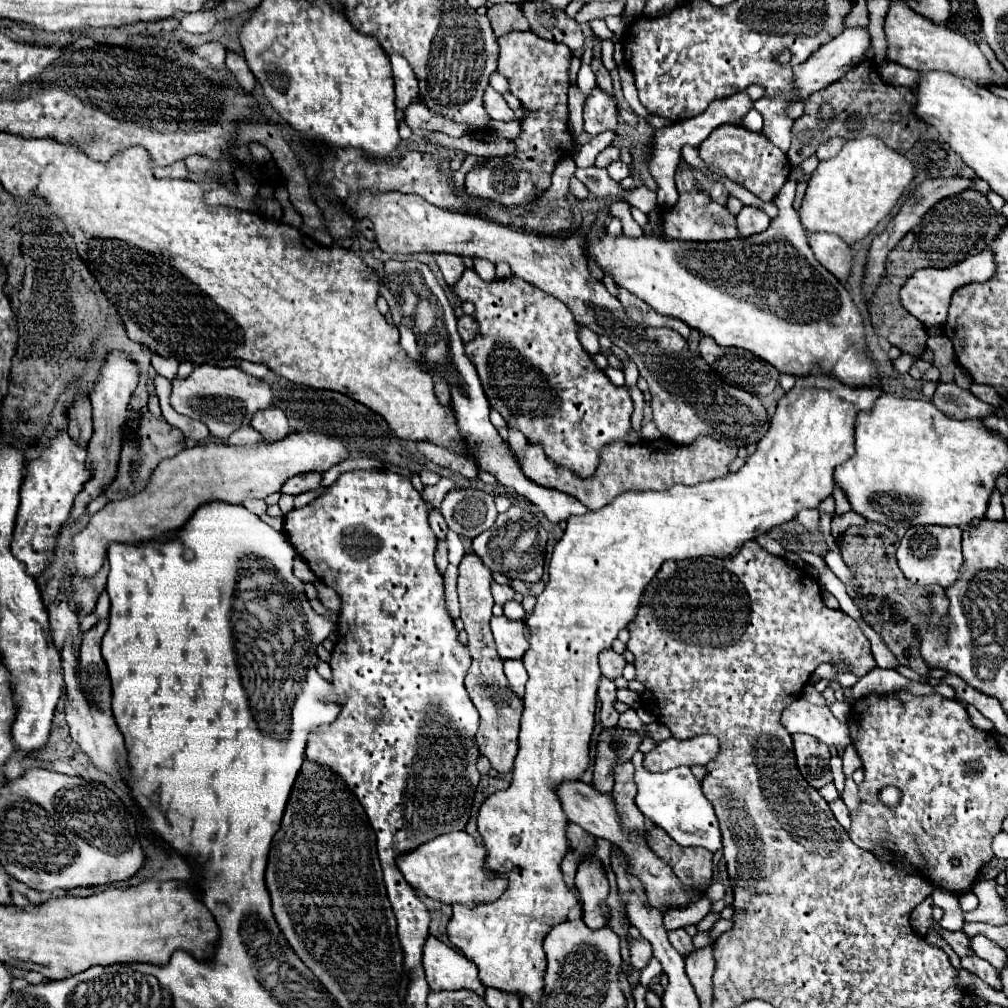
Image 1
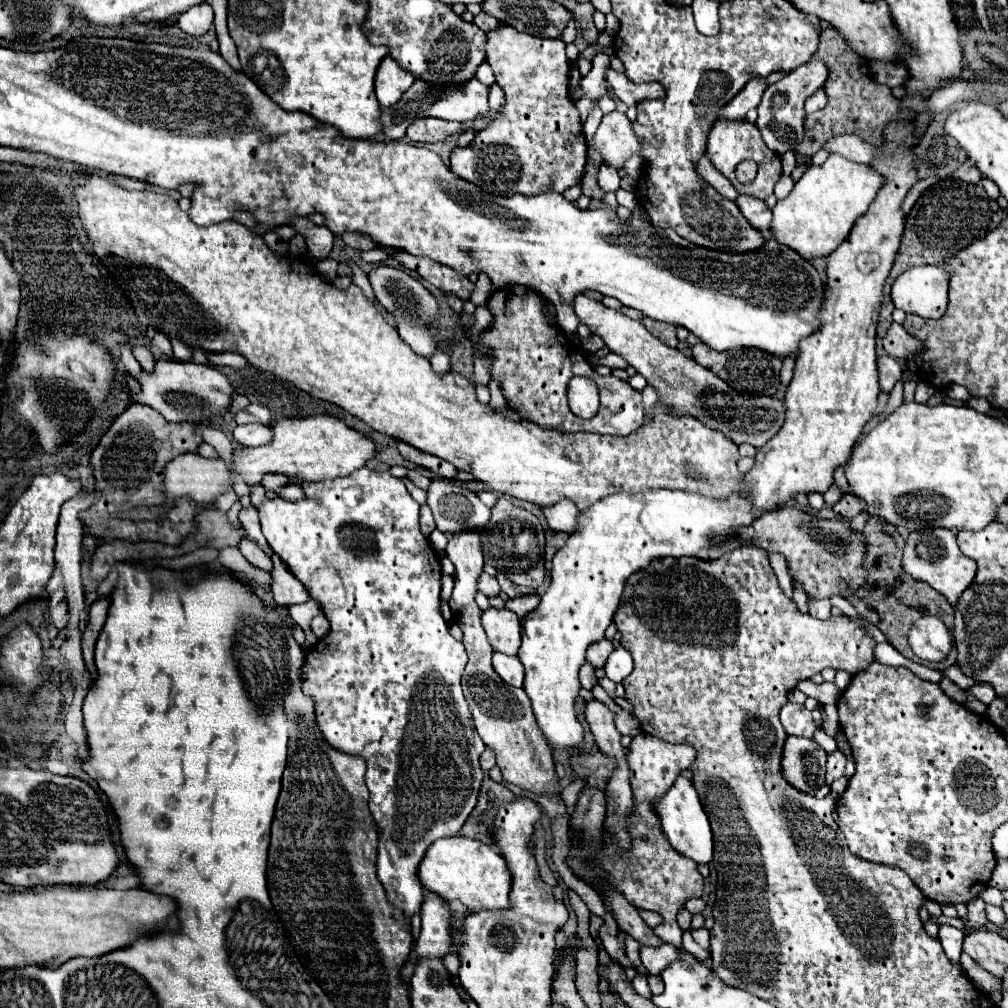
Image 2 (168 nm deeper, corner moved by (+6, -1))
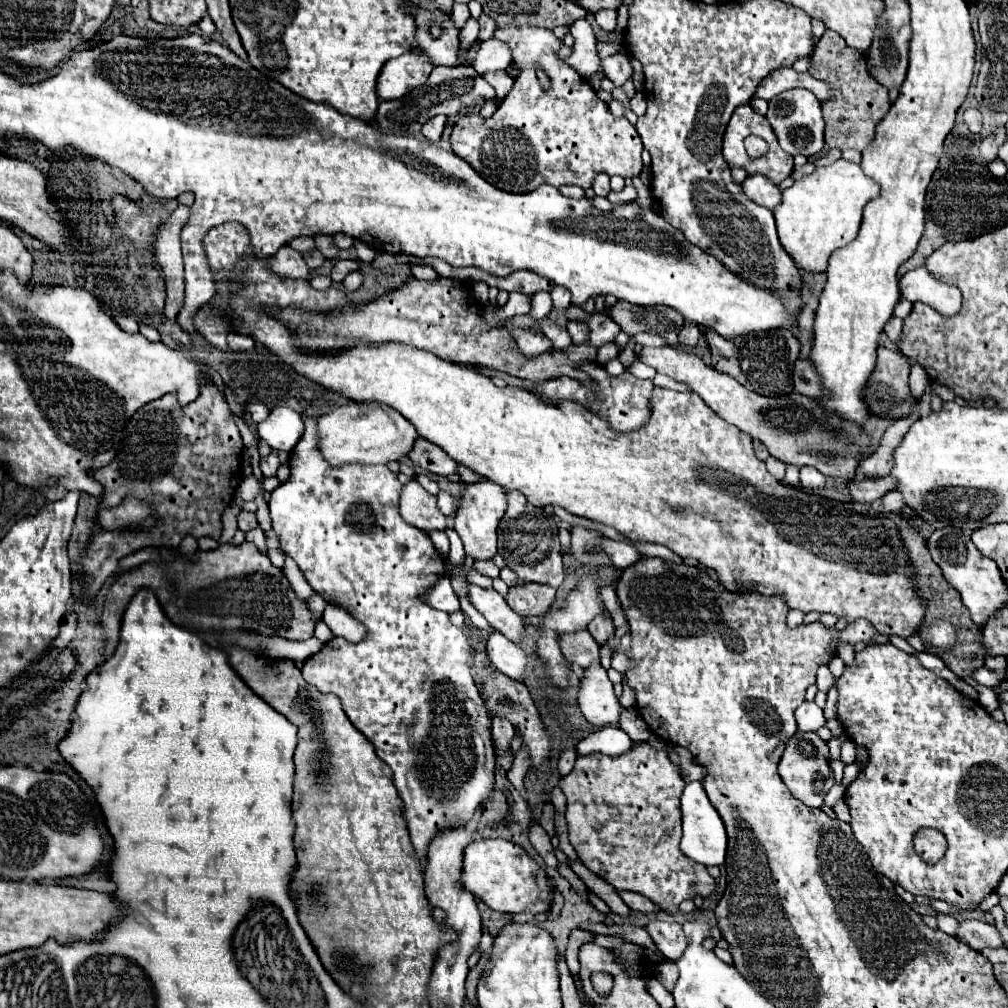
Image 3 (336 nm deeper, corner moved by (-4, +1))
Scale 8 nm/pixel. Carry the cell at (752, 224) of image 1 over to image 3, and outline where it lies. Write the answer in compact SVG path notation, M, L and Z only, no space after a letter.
M754 174L754 176L748 176L744 182L742 182L742 190L744 194L758 206L766 206L768 210L774 210L778 204L780 204L780 190L776 184L772 184L768 178L760 176L760 174Z

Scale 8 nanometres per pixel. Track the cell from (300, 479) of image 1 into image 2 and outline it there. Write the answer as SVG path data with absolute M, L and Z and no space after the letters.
M266 474L264 476L264 480L262 480L262 486L266 488L266 490L280 490L284 484L288 482L288 478L286 476L282 476L282 474Z

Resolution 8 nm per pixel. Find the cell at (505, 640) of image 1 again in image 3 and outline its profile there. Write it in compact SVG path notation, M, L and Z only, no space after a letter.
M468 584L468 596L474 608L484 614L492 628L502 632L512 642L522 642L524 638L524 620L522 616L514 614L506 600L496 590L484 590L474 584Z

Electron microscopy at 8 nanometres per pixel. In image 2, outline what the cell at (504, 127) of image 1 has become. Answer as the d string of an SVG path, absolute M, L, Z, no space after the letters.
M420 118L408 126L408 138L412 142L442 142L446 136L460 132L458 122L448 122L440 118Z

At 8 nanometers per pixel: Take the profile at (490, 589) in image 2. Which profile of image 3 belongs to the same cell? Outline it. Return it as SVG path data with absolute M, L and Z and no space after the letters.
M488 560L488 562L474 562L474 568L482 576L488 576L488 578L498 578L500 576L500 568L492 560Z

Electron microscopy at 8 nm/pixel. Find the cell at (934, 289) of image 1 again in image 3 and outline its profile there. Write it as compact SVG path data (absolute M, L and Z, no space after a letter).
M924 266L910 270L900 280L900 292L910 302L924 302L940 316L950 318L961 309L962 294L956 286L934 278Z

